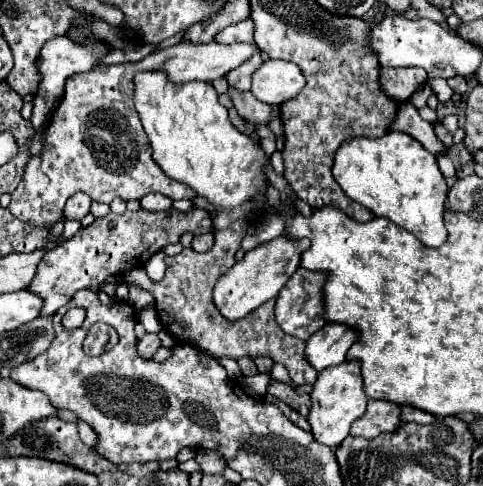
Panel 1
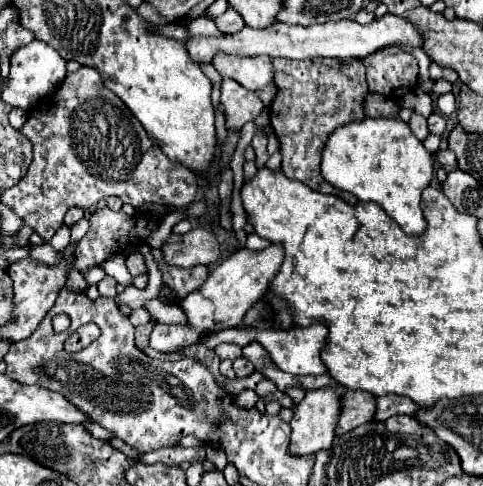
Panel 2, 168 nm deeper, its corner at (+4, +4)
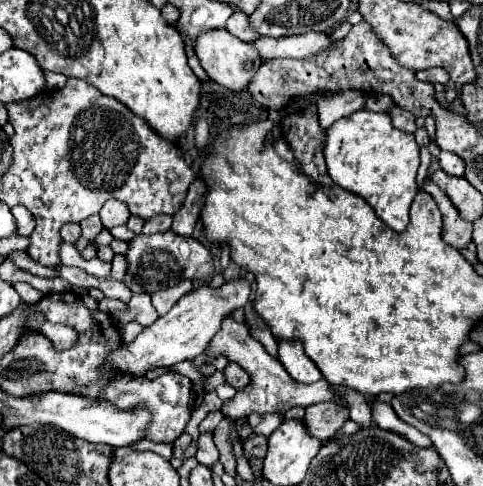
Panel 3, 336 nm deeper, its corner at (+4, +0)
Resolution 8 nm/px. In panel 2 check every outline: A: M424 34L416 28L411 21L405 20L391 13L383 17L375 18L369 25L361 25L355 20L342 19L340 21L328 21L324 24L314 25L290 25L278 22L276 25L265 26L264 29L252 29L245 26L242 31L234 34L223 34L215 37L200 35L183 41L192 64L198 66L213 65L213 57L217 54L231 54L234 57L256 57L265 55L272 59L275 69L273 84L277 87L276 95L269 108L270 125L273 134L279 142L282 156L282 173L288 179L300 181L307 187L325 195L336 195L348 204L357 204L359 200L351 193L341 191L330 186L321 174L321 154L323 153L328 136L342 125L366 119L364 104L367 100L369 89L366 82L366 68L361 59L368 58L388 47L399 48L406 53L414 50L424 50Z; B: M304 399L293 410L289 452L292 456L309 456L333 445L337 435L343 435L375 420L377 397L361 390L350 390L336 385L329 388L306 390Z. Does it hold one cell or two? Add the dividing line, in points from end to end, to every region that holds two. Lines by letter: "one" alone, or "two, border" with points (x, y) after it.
A: two, border (272, 59), (275, 57), (304, 59), (331, 56), (339, 59), (354, 57), (360, 60)
B: two, border (347, 390), (340, 401), (340, 414), (335, 429), (337, 434)

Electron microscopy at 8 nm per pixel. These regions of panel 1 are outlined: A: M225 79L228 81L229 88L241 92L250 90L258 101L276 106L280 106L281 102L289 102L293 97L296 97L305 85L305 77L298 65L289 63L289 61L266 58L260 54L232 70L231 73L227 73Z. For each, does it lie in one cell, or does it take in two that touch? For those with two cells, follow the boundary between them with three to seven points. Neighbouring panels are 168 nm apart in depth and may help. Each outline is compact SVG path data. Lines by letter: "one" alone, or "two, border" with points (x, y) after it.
A: two, border (266, 58), (250, 74), (250, 89)

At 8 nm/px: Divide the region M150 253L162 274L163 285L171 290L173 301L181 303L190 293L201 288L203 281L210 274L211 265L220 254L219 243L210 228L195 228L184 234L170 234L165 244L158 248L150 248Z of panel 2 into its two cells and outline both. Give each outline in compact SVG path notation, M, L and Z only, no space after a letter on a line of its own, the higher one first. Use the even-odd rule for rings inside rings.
M195 228L184 234L170 234L161 247L164 261L180 268L211 267L220 254L219 243L210 228Z
M150 248L150 253L158 265L158 270L162 274L163 285L167 285L171 290L173 301L181 303L190 293L201 288L203 281L210 274L210 267L196 265L192 268L180 268L169 265L164 261L164 253L161 249Z

